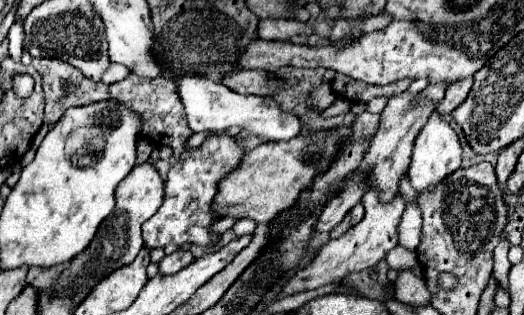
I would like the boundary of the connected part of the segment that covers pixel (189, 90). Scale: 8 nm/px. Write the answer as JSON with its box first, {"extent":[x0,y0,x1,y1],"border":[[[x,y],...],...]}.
{"extent":[176,78,300,142],"border":[[[182,78],[176,80],[180,98],[186,108],[188,116],[188,126],[192,132],[202,132],[202,130],[226,130],[226,128],[242,128],[248,130],[256,136],[260,136],[264,142],[278,142],[278,140],[290,140],[298,136],[300,130],[300,120],[296,114],[284,112],[278,102],[264,98],[264,96],[240,96],[238,92],[232,92],[224,84],[214,84],[198,78]]]}

